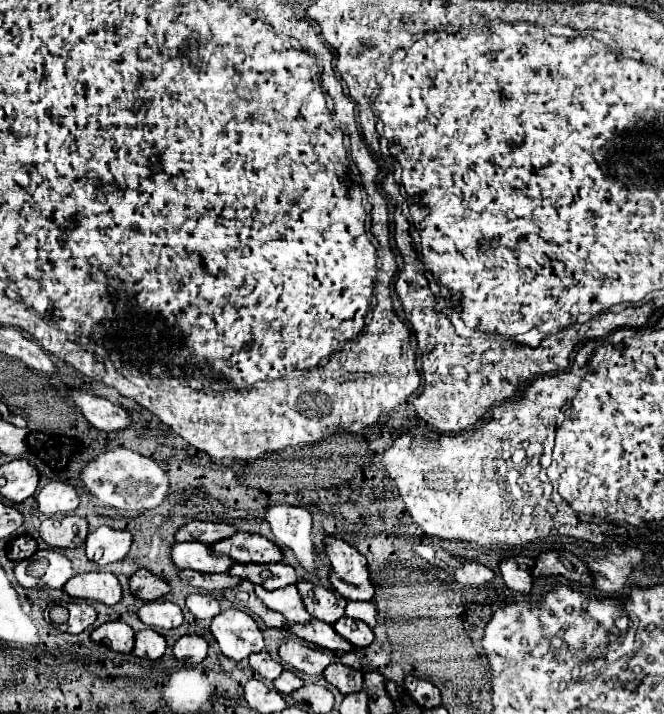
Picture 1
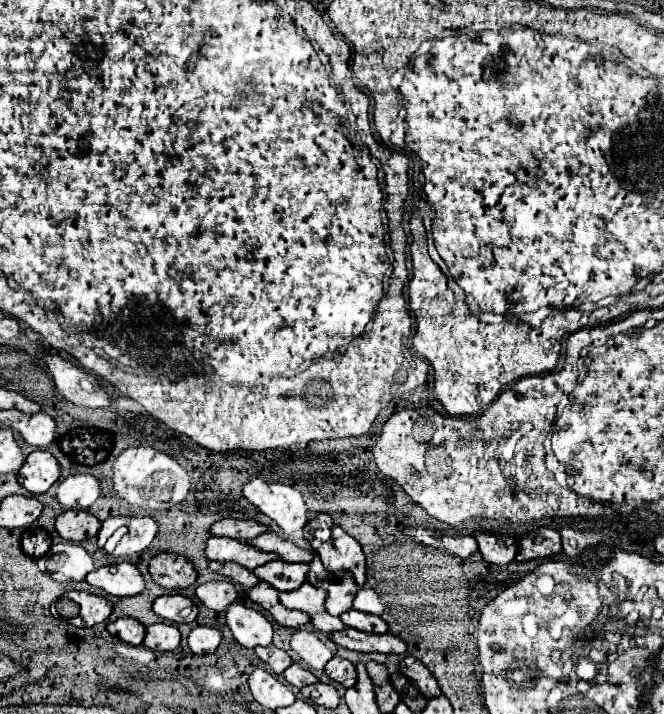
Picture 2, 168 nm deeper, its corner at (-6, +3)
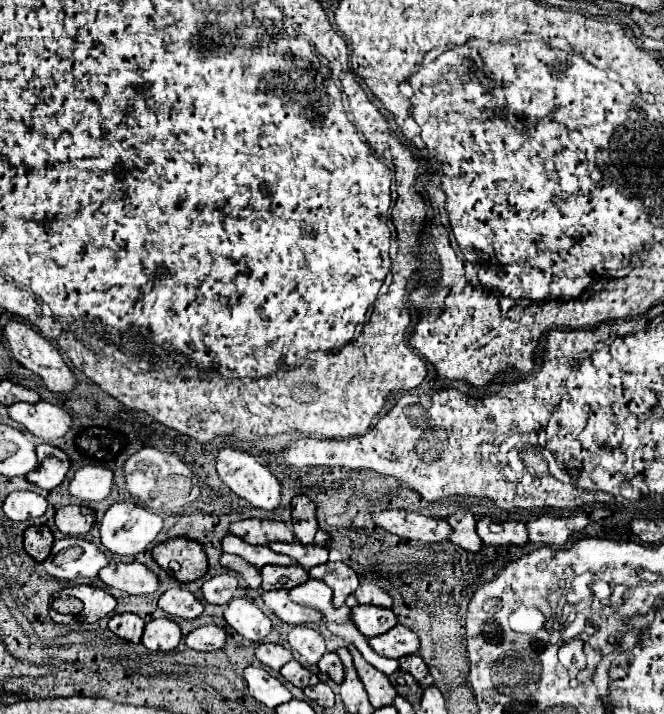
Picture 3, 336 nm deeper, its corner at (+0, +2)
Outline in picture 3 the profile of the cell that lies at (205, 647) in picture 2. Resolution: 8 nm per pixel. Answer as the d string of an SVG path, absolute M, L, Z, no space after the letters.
M201 626L201 628L195 628L185 638L187 646L193 648L193 650L199 650L199 652L221 650L225 640L227 640L227 632L225 632L225 628L219 628L219 626Z

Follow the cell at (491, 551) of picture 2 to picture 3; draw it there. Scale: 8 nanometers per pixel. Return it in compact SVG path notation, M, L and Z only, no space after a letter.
M461 508L453 514L449 514L447 518L449 526L451 526L451 536L449 540L469 552L479 552L481 550L481 538L475 532L475 516L467 510Z

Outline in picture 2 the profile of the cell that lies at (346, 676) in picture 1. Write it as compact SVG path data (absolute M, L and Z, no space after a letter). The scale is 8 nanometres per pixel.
M333 657L333 659L325 665L325 673L327 673L333 681L341 683L345 689L353 687L355 681L357 681L355 665L353 665L351 661L347 661L347 659L341 659L341 657Z

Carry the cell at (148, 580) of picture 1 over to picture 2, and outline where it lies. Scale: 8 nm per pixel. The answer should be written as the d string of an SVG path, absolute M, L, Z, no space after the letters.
M157 553L149 561L149 573L157 585L167 591L179 591L189 587L195 581L195 567L181 559L181 555L171 553Z

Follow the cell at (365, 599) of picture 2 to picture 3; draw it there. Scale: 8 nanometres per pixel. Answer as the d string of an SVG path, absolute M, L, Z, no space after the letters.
M363 582L363 584L359 584L359 588L347 598L345 604L347 604L349 608L359 606L359 604L373 604L373 606L391 608L393 598L391 598L383 588L379 588L377 584L373 584L373 582Z

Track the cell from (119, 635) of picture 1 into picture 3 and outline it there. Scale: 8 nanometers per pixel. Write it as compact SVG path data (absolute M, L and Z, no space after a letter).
M131 612L115 614L109 620L109 630L113 634L117 634L119 638L129 640L129 642L139 642L143 628L145 628L145 622L137 614L131 614Z

